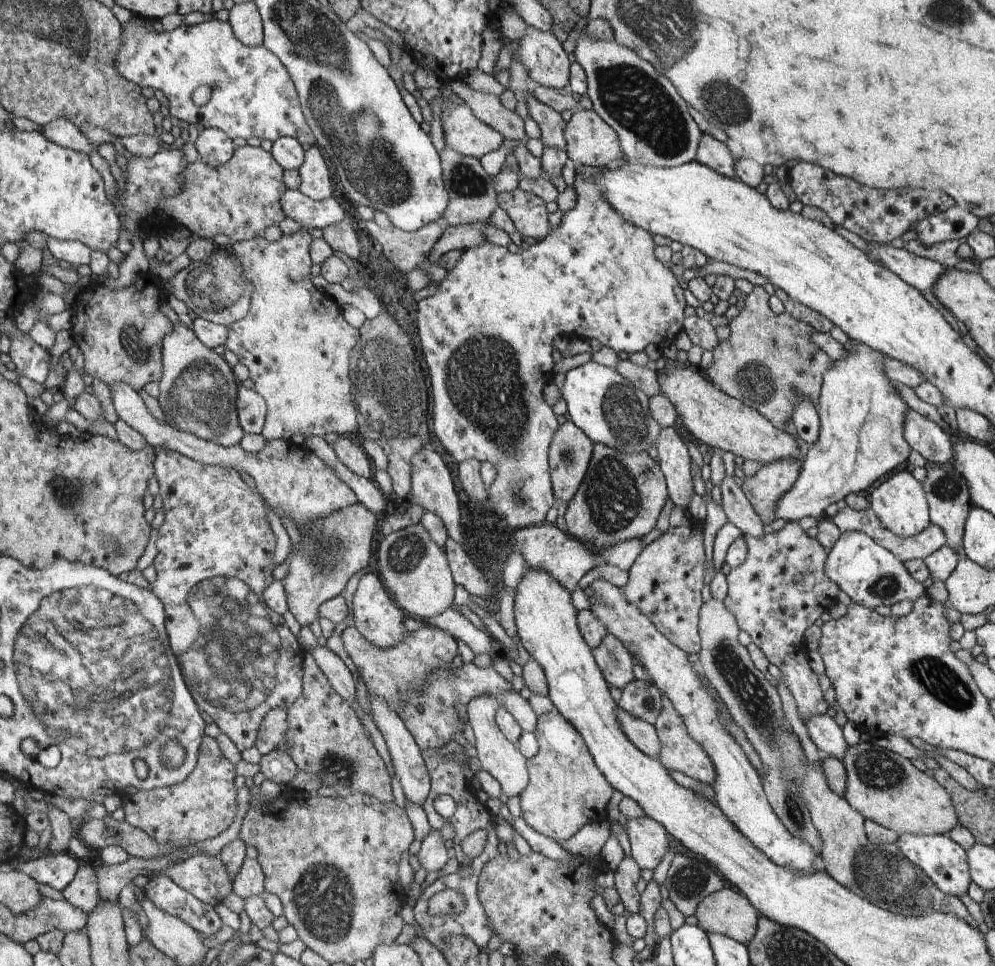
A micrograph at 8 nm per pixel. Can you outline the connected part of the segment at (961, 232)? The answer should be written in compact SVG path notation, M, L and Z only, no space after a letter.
M954 206L946 212L925 218L913 231L917 238L926 246L944 241L958 241L967 237L978 224L979 218L969 210Z

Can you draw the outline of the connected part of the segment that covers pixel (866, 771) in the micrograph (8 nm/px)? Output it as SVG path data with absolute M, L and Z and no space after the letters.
M860 741L846 749L841 761L847 772L847 785L842 796L865 819L873 820L899 835L944 835L958 824L953 802L946 789L934 777L916 769L910 759L872 741Z

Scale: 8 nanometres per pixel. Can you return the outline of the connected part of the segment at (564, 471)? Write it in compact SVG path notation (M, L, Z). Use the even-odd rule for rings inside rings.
M567 420L554 433L550 449L554 490L558 498L570 502L574 498L592 460L593 439L572 421Z

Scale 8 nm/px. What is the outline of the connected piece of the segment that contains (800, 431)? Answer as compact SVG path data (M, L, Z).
M801 399L795 405L791 416L791 429L797 437L805 440L809 446L819 437L820 419L816 405L808 399Z

